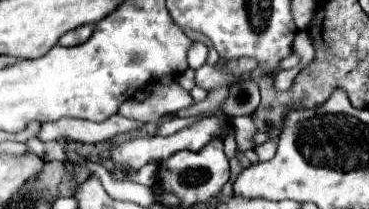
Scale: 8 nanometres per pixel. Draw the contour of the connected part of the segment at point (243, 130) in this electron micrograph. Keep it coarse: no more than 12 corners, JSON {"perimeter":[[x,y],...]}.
{"perimeter":[[234,116],[238,148],[254,148],[250,116]]}

